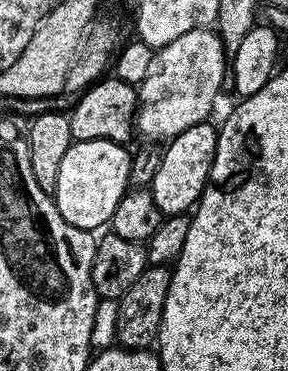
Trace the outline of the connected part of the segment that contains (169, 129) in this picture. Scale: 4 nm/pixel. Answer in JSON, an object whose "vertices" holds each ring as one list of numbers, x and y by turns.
{"vertices":[[199,26,195,30,190,30,189,32,185,32,185,36,177,36,177,40,173,40,168,46,158,47,157,53,152,57,151,67,149,68,149,72,143,77,143,81,138,83,137,86,137,109,135,111,135,121,133,123,134,129,136,131,139,130,144,134,147,140,150,140,152,143,162,143,164,140,170,140,175,138,181,132,185,132,185,128,193,128,193,124,197,124,198,122,206,122,212,116,211,109,215,106,215,97,219,94,219,89,222,88,223,82,225,86,225,79,229,74,229,55,226,52,226,48,223,47,223,42,219,38,218,33,214,29]]}

